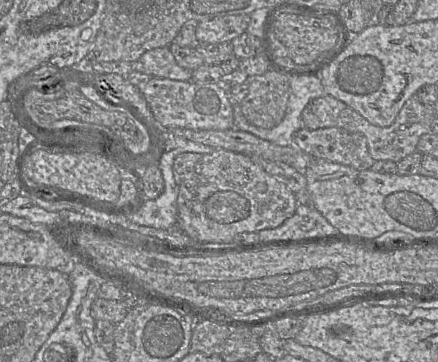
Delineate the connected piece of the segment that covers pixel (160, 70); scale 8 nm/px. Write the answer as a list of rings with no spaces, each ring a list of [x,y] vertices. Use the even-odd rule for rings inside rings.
[[[169,47],[148,50],[132,64],[133,70],[142,74],[177,81],[191,80],[193,71],[179,66]]]

